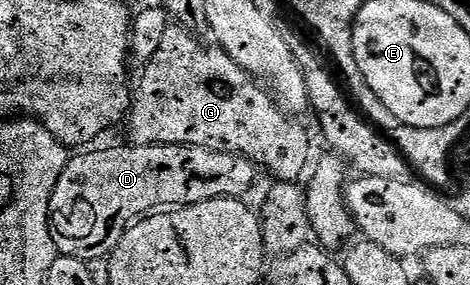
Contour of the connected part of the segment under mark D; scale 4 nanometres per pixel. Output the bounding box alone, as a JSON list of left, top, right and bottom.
[48,144,257,258]

